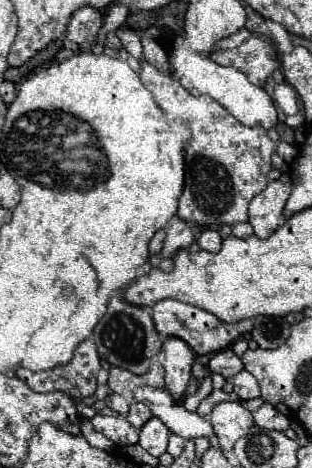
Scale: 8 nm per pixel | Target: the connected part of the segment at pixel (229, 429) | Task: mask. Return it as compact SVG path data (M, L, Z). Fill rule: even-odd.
M221 401L221 403L217 403L213 407L213 413L211 413L209 423L213 425L213 435L217 437L219 449L221 451L231 451L233 445L235 445L235 441L241 439L247 433L247 429L253 425L253 415L239 401Z

